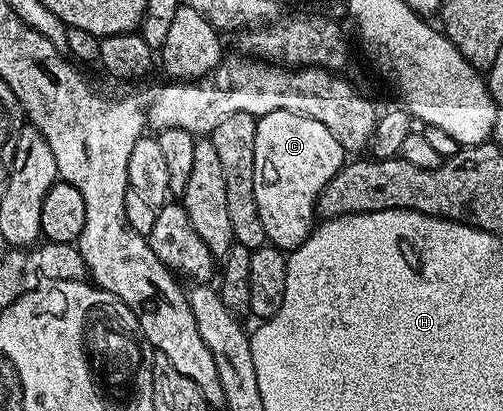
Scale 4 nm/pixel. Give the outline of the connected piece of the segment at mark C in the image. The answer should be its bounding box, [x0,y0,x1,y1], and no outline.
[253,111,345,251]

